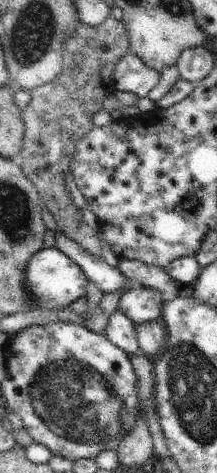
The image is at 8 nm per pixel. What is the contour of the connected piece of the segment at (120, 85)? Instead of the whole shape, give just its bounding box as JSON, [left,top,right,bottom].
[113,51,159,97]

